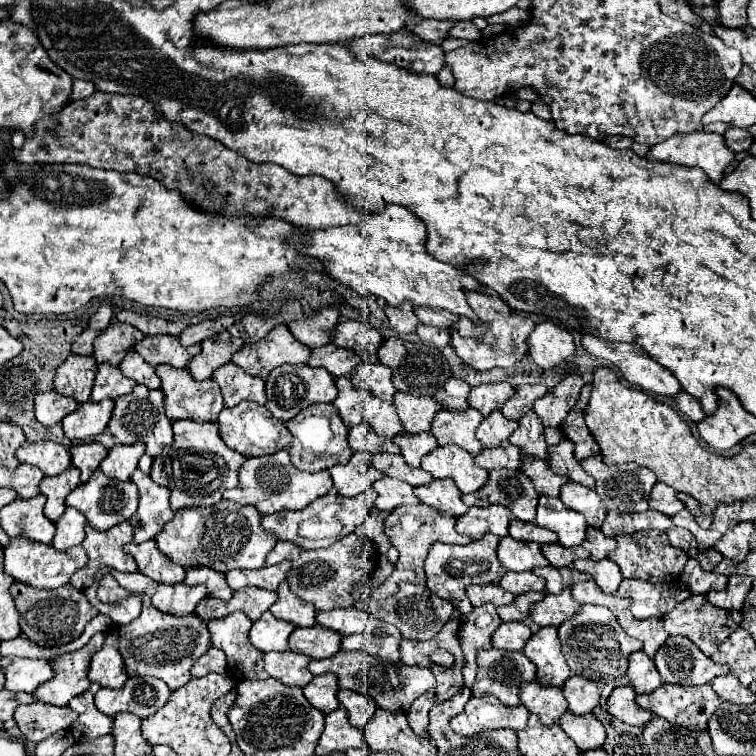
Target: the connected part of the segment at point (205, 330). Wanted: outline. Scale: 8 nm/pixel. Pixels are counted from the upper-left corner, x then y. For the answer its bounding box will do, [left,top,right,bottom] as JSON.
[179,317,233,347]

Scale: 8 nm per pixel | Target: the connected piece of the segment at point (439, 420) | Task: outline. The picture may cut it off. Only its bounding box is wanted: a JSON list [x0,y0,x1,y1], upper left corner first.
[431,407,483,455]

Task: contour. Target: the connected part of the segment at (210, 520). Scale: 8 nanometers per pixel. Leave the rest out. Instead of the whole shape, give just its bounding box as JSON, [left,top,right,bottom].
[155,499,277,573]

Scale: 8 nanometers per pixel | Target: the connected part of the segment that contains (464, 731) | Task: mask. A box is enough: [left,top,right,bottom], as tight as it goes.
[451,697,529,735]

